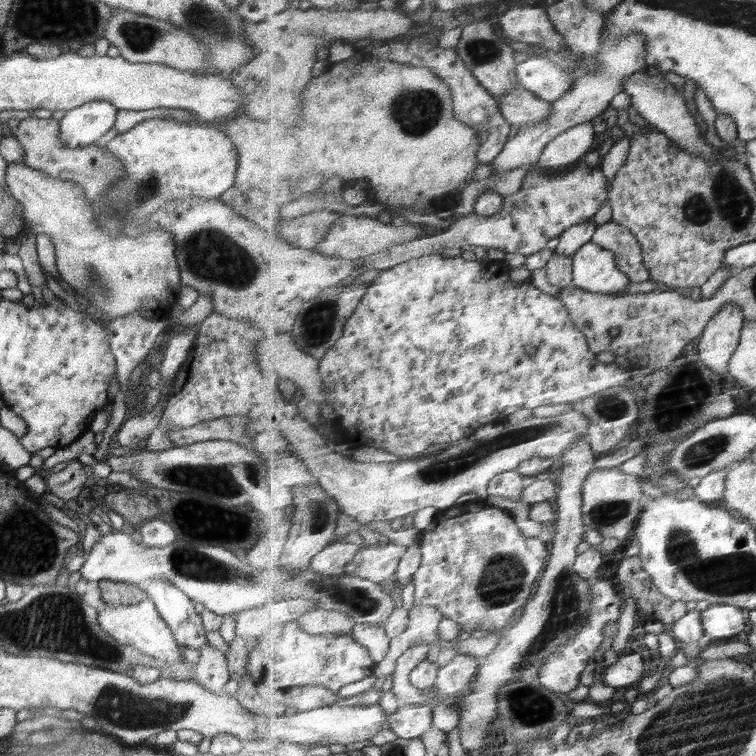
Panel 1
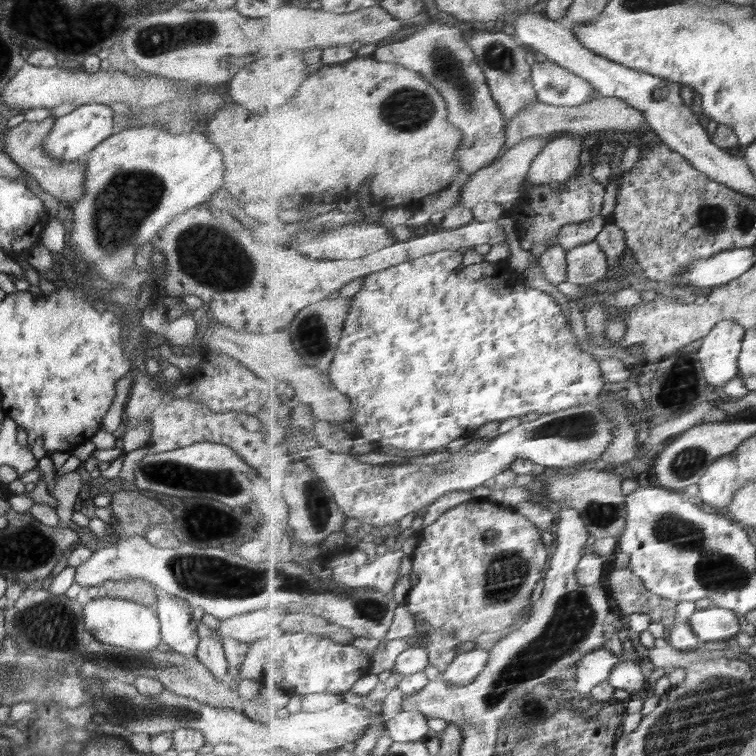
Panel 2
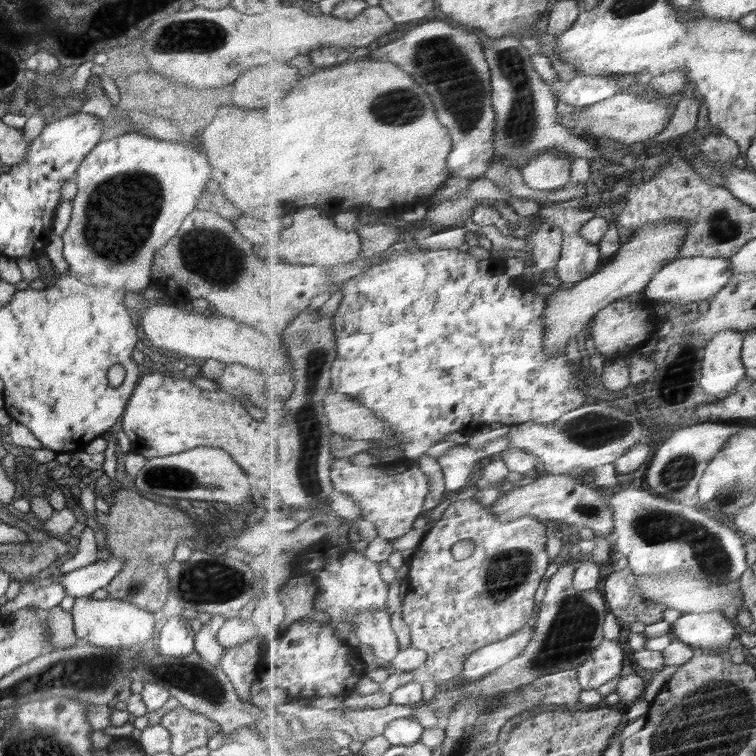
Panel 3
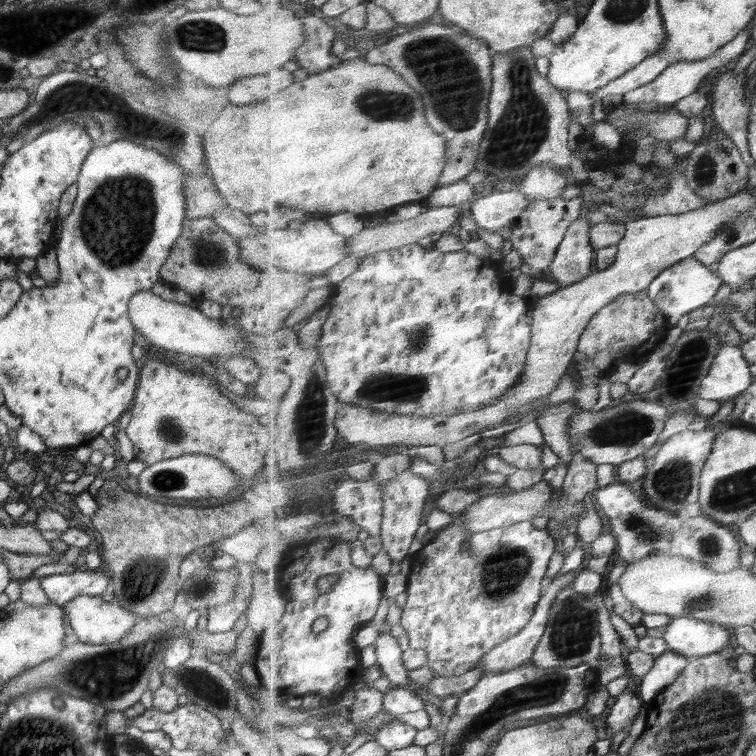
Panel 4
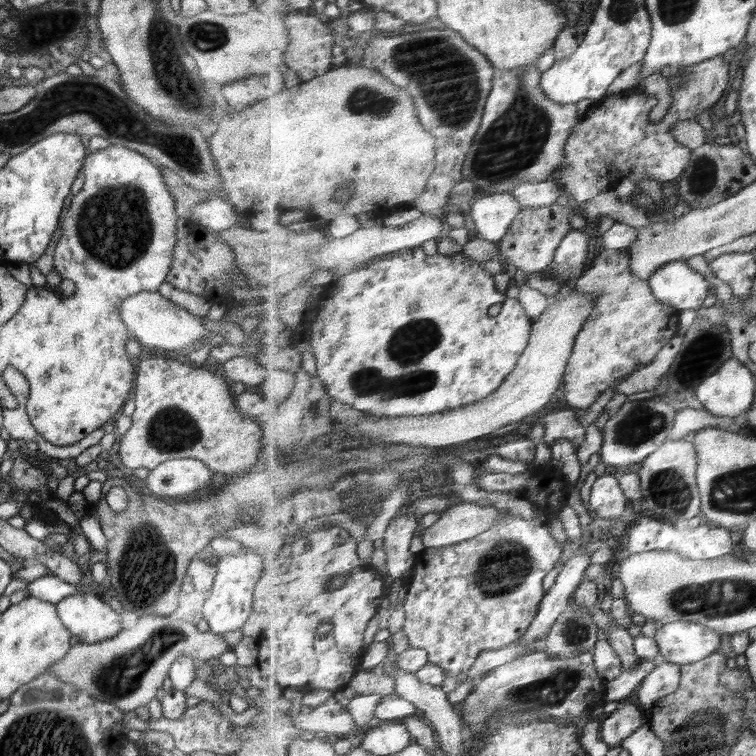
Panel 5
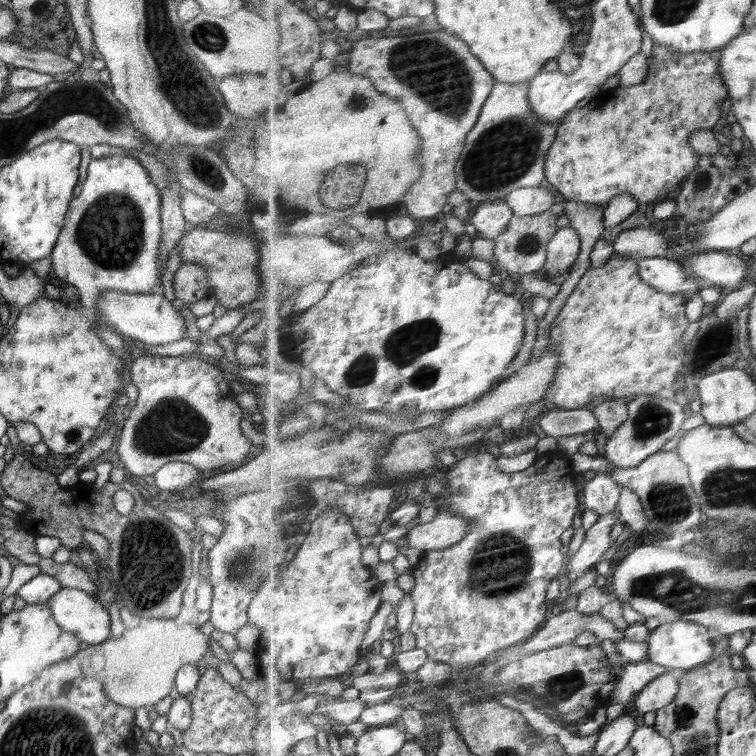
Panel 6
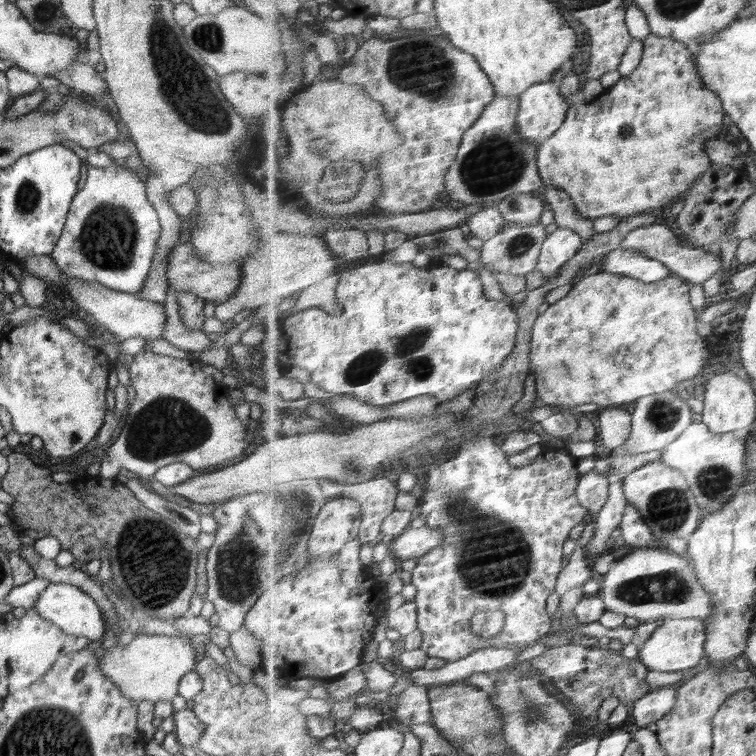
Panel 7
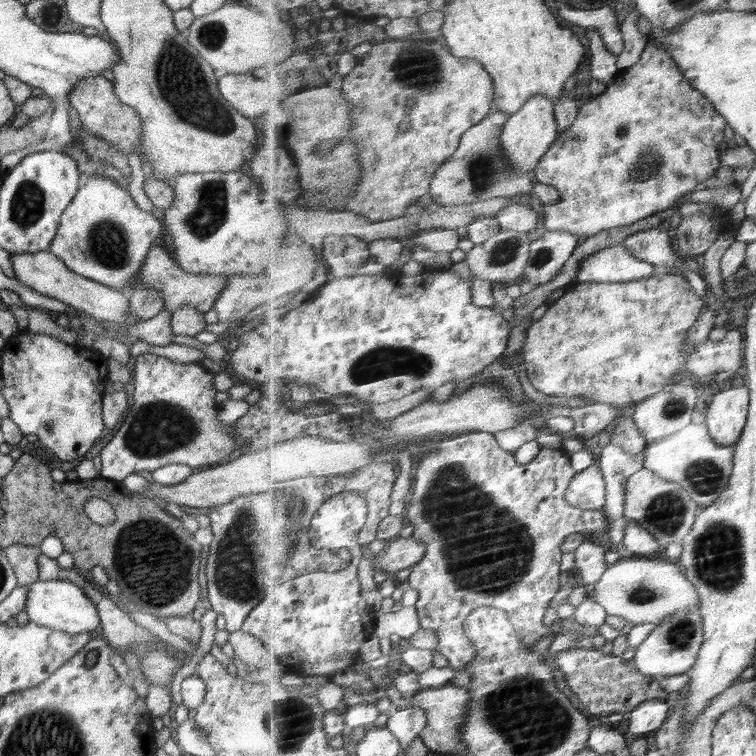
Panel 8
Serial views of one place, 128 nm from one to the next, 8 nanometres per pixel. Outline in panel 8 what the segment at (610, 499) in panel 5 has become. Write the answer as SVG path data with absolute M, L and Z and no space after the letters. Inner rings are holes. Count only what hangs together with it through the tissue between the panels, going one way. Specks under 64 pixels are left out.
M598 463L577 473L568 489L567 499L575 507L589 511L602 510L607 505L607 479Z

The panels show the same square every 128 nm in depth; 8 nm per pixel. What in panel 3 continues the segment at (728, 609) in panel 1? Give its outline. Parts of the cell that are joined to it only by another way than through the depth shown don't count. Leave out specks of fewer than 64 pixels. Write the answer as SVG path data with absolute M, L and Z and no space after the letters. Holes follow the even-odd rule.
M722 609L707 613L684 613L672 626L674 636L690 643L697 651L728 646L737 638L738 628Z

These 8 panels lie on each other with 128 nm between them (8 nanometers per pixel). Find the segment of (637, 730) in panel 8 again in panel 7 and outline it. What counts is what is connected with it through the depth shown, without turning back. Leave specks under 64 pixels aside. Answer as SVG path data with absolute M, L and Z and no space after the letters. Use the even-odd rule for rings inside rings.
M674 685L652 689L648 695L635 703L633 716L636 725L644 728L664 719L676 706L678 696L679 690L676 690Z

